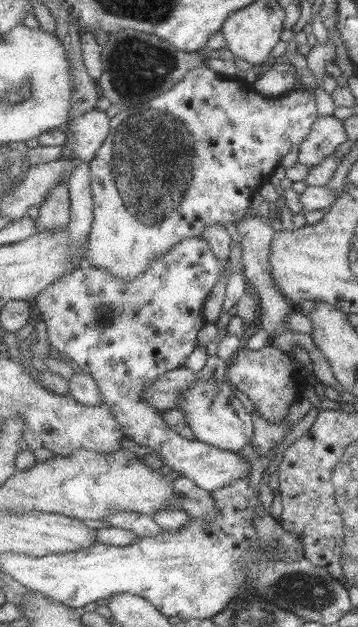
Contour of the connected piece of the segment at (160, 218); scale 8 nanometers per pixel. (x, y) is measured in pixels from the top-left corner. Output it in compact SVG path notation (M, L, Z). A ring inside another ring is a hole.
M205 64L193 68L188 75L174 86L172 90L152 98L150 102L138 107L121 110L111 119L111 131L102 148L98 149L94 160L92 160L92 192L96 204L95 219L92 233L89 235L88 256L86 265L102 268L110 274L114 274L120 280L134 280L140 274L144 274L150 266L150 262L162 258L162 254L170 252L179 242L188 238L202 237L212 226L226 227L227 224L238 224L244 217L248 217L248 208L252 204L252 196L260 192L260 187L274 176L276 167L286 154L290 154L292 148L301 148L301 143L312 133L314 123L317 121L316 98L310 92L294 90L292 93L276 98L260 95L252 86L247 77L239 77L236 80L223 78L222 74L214 72L210 66Z

